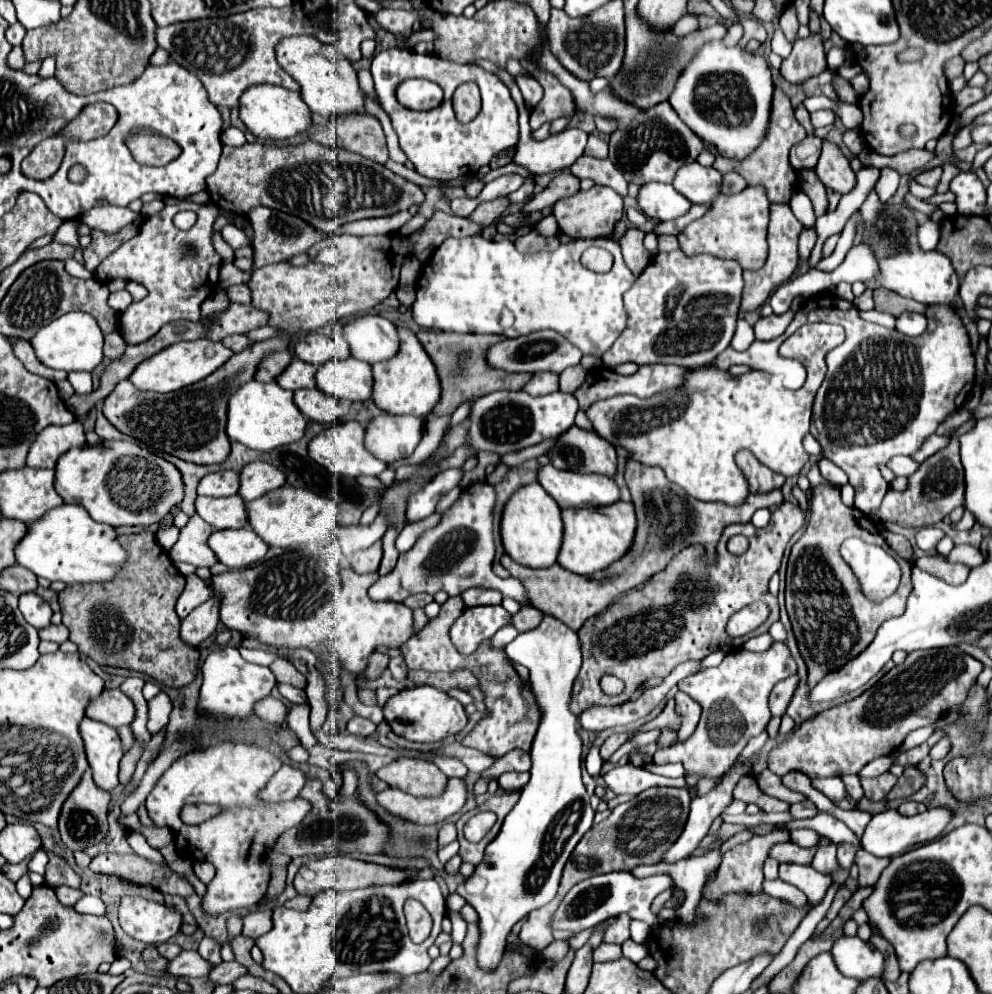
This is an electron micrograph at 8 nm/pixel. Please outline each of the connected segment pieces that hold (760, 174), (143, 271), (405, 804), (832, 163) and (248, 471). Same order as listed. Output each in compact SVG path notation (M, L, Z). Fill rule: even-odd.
M776 88L776 90L774 90L774 98L772 98L772 110L770 110L770 122L768 122L766 136L764 136L762 144L760 144L754 152L750 152L744 160L734 160L734 158L722 156L722 154L716 150L716 146L712 146L712 144L704 144L704 146L716 156L714 166L716 166L722 174L726 174L726 172L738 172L738 174L742 174L742 176L746 178L746 182L748 182L750 186L754 186L754 184L764 184L770 202L774 202L774 204L788 204L792 192L798 190L798 184L800 184L800 174L790 166L788 152L790 152L792 144L802 142L804 138L806 138L806 132L804 132L804 128L800 126L800 122L796 120L794 108L792 108L788 96L786 96L780 88Z
M180 202L166 206L160 214L144 218L138 234L122 248L118 248L114 254L110 254L106 260L102 260L102 264L94 270L92 276L100 282L122 278L122 280L134 280L148 290L148 296L144 300L132 302L128 310L120 316L120 334L126 340L126 344L146 342L164 324L172 320L198 322L202 318L200 306L212 294L216 286L216 282L212 282L212 276L218 276L222 266L222 256L212 246L214 222L218 216L220 210L214 204ZM180 210L194 210L198 214L198 222L188 232L182 232L172 224L172 216ZM188 244L196 248L196 256L182 254L184 246Z
M450 778L444 786L444 792L440 798L424 798L424 796L412 796L400 788L386 788L378 794L378 802L388 808L390 812L408 818L418 824L438 824L446 820L448 816L460 812L464 806L464 780Z
M824 140L822 142L822 154L820 154L820 160L814 168L818 180L840 192L840 194L846 194L854 188L854 170L850 168L850 160L844 156L844 152L838 148L838 144L830 142L830 140Z
M256 460L242 468L238 494L246 502L250 502L250 500L256 500L276 488L282 488L284 484L286 484L286 478L284 478L282 470L278 470L276 466L272 466L268 462Z

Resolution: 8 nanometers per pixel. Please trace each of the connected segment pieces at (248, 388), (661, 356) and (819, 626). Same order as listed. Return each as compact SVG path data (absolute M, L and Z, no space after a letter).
M248 382L238 390L228 402L228 426L226 434L230 440L236 440L252 450L270 452L278 446L286 446L304 438L310 420L298 410L294 404L294 392L284 390L278 384L262 384L262 382Z
M682 250L656 254L624 294L628 326L602 356L602 364L612 370L624 362L674 362L690 368L710 364L732 342L742 288L742 268L734 260L710 254L686 256Z
M828 484L814 488L811 491L810 522L806 532L792 548L792 564L788 562L788 574L792 578L786 580L786 610L798 650L808 668L808 690L812 690L826 674L842 668L862 650L866 650L884 620L904 614L906 598L912 590L910 574L902 574L900 586L892 596L884 598L882 602L870 602L870 598L860 590L852 568L838 552L840 544L850 536L862 536L866 542L894 552L868 516L864 526L864 520L860 522L858 518L858 510L842 502L838 488Z

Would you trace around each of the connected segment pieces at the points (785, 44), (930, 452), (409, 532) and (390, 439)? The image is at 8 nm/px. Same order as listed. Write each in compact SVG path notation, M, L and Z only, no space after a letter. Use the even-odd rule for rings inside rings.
M774 20L774 24L776 24L776 32L774 32L774 38L771 40L771 50L778 56L782 56L782 59L788 58L792 50L792 44L780 32L778 20Z
M932 434L932 436L926 440L926 446L924 446L922 450L918 450L918 454L914 454L912 458L914 458L916 462L924 462L926 458L934 456L938 450L944 450L944 448L948 446L948 442L950 442L950 438L948 438L948 436Z
M436 512L436 514L428 516L428 518L422 520L422 522L408 524L408 526L400 532L400 536L396 538L396 548L398 548L398 552L400 552L400 554L402 554L402 552L408 552L408 550L414 546L414 542L416 542L428 528L438 526L440 520L442 520L442 512Z
M382 414L366 426L366 448L384 462L408 458L422 440L422 418Z

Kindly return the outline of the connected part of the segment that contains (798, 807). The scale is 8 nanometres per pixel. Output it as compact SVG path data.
M808 798L790 806L790 814L792 814L792 818L812 818L816 812L818 812L818 808L816 808L814 802L808 800Z

